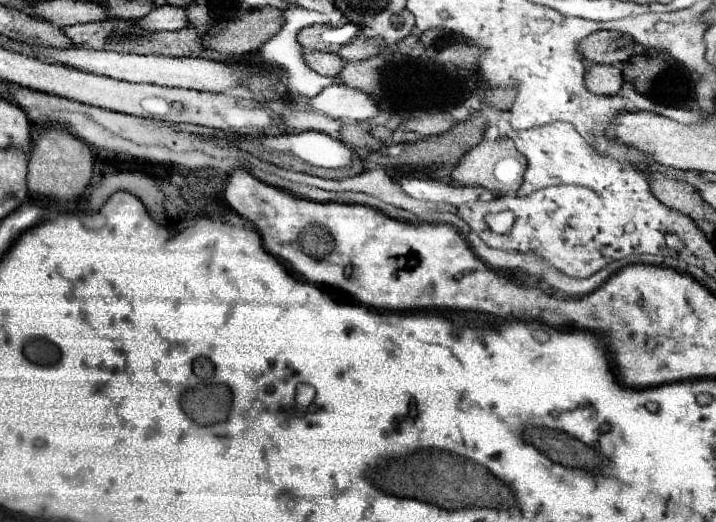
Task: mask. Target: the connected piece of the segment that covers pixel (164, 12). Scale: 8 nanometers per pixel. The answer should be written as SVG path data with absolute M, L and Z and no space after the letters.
M163 4L159 8L153 8L147 16L139 18L135 24L147 32L181 30L187 26L187 16L185 16L185 8Z

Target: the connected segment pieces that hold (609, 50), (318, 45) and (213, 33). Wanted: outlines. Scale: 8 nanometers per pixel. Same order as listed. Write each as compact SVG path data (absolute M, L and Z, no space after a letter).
M609 30L593 32L579 42L579 54L593 64L597 62L597 64L617 66L633 56L633 48L635 48L633 38Z
M345 24L341 28L333 26L307 26L297 34L297 42L305 50L321 50L321 52L337 52L341 46L349 44L357 36L359 28L353 24Z
M277 8L249 10L229 22L213 26L203 36L203 46L221 54L243 56L257 52L281 26L281 14Z

